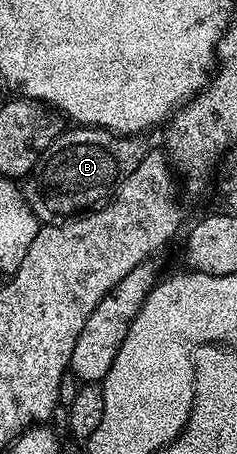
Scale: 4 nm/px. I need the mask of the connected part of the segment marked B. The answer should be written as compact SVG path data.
M68 128L40 155L26 178L22 190L27 206L43 225L54 225L60 219L94 210L108 200L106 189L118 187L147 158L149 146L143 140L139 135L120 135L107 129Z

